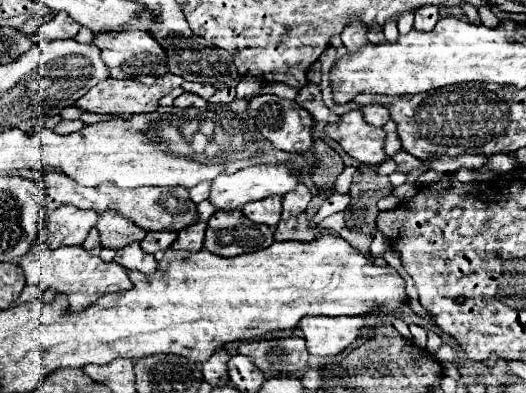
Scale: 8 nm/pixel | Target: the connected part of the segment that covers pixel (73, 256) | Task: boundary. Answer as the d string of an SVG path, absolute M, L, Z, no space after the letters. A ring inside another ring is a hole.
M43 235L37 237L37 241L31 245L29 253L19 259L19 265L25 273L27 283L39 287L41 291L45 289L55 289L57 293L63 293L69 297L71 311L83 311L87 305L95 303L101 295L107 293L117 293L125 291L131 287L131 281L127 277L127 269L117 265L115 261L105 263L101 257L89 255L83 247L59 247L59 249L49 249L45 245Z

